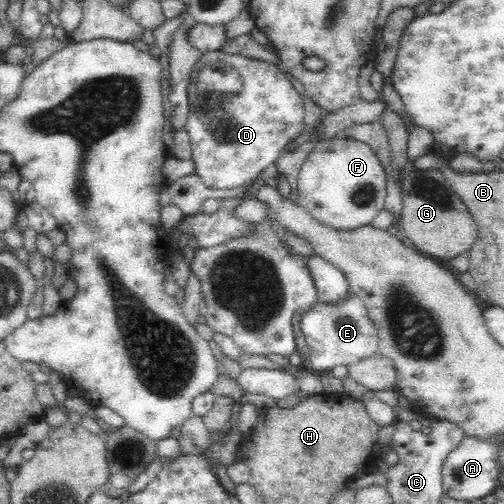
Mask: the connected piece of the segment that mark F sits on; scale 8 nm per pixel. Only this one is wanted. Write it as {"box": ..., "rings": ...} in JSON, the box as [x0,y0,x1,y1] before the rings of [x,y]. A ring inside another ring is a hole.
{"box":[297,138,386,230],"rings":[[[332,138],[318,142],[303,162],[297,176],[300,206],[318,222],[338,230],[370,225],[385,210],[386,172],[366,142]]]}

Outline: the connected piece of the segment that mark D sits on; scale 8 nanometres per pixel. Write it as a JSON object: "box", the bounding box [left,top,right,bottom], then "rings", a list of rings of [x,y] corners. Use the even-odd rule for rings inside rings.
{"box":[185,51,308,189],"rings":[[[206,51],[194,65],[188,86],[190,113],[185,129],[189,135],[197,175],[215,189],[236,188],[255,180],[258,174],[284,154],[288,142],[308,128],[304,123],[302,96],[286,78],[281,66],[240,54]],[[216,61],[236,67],[242,78],[240,93],[220,93],[216,90],[196,91],[196,76],[208,63]]]}

